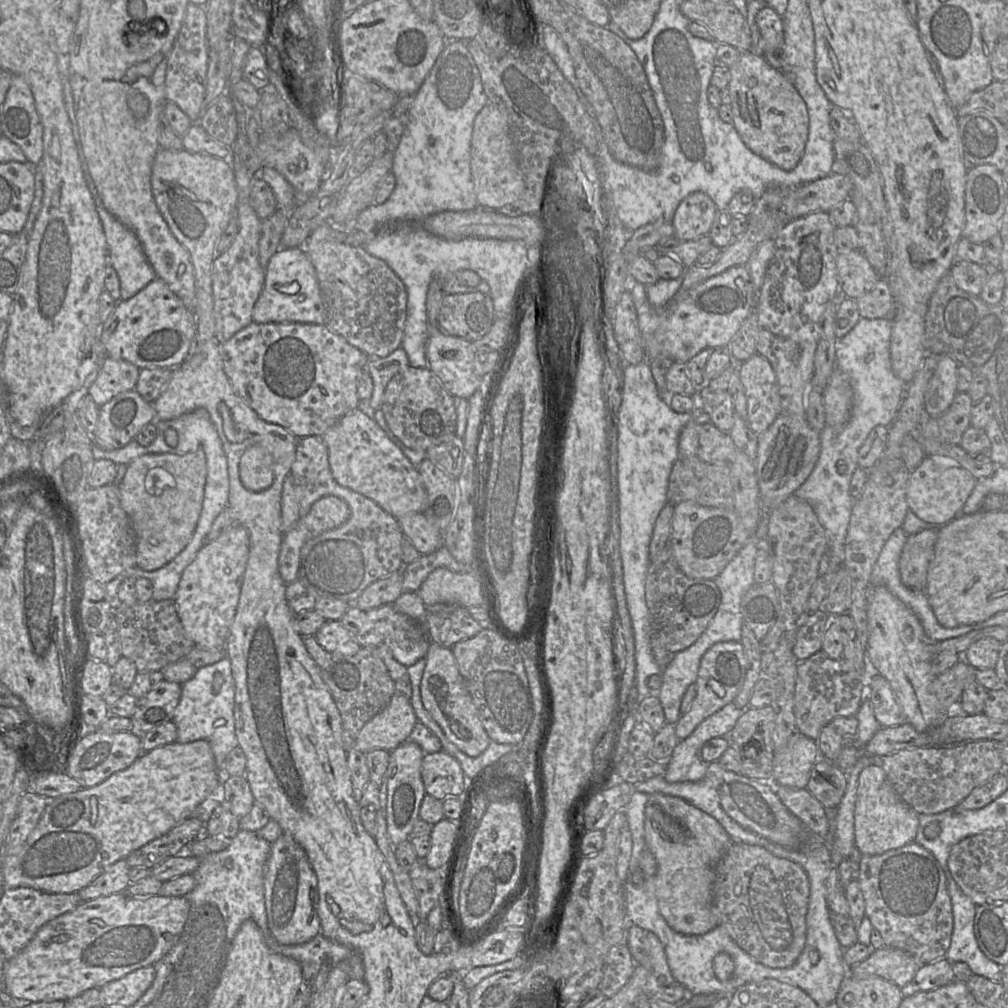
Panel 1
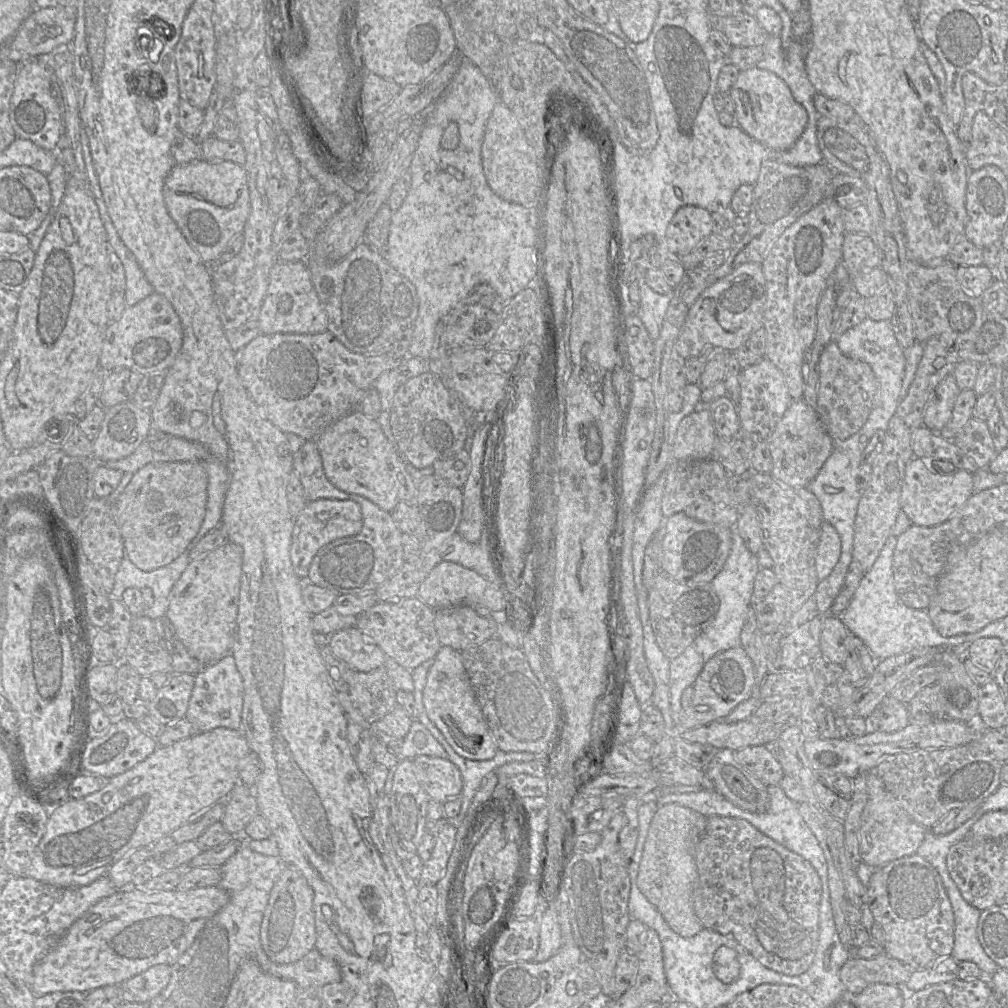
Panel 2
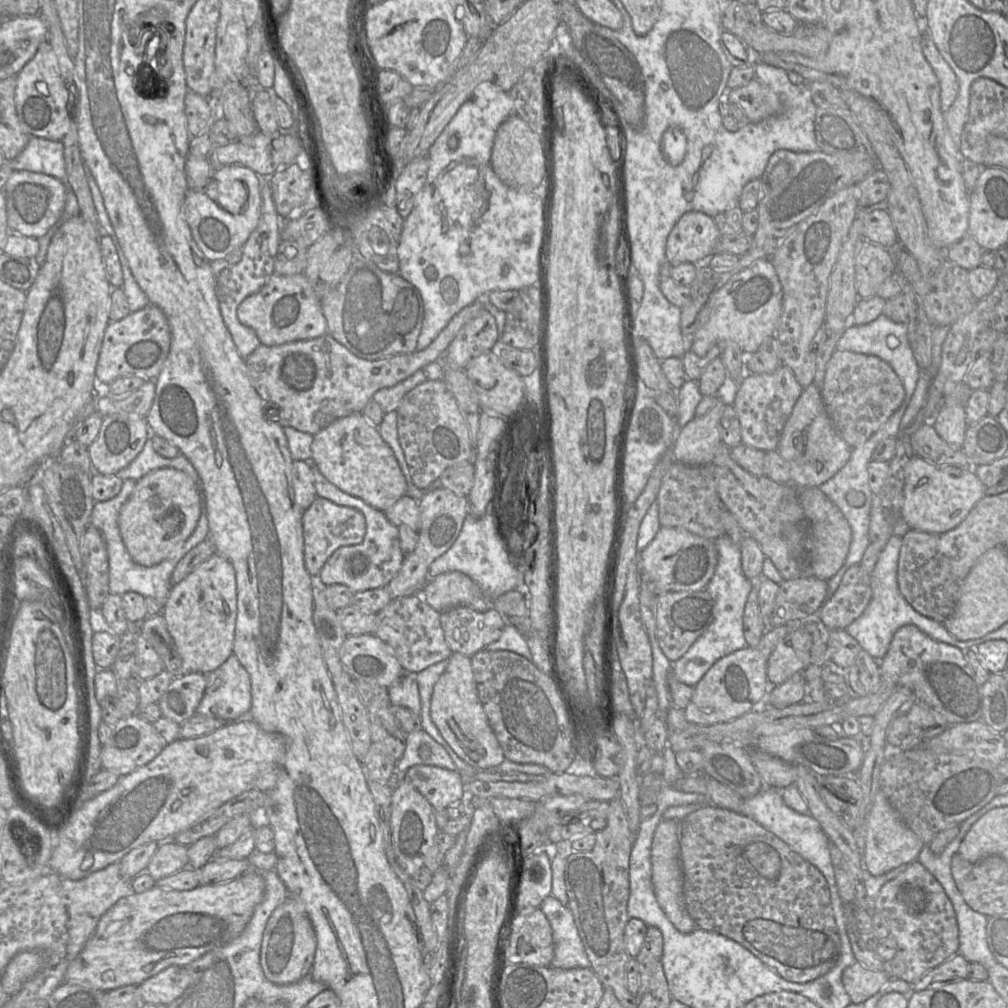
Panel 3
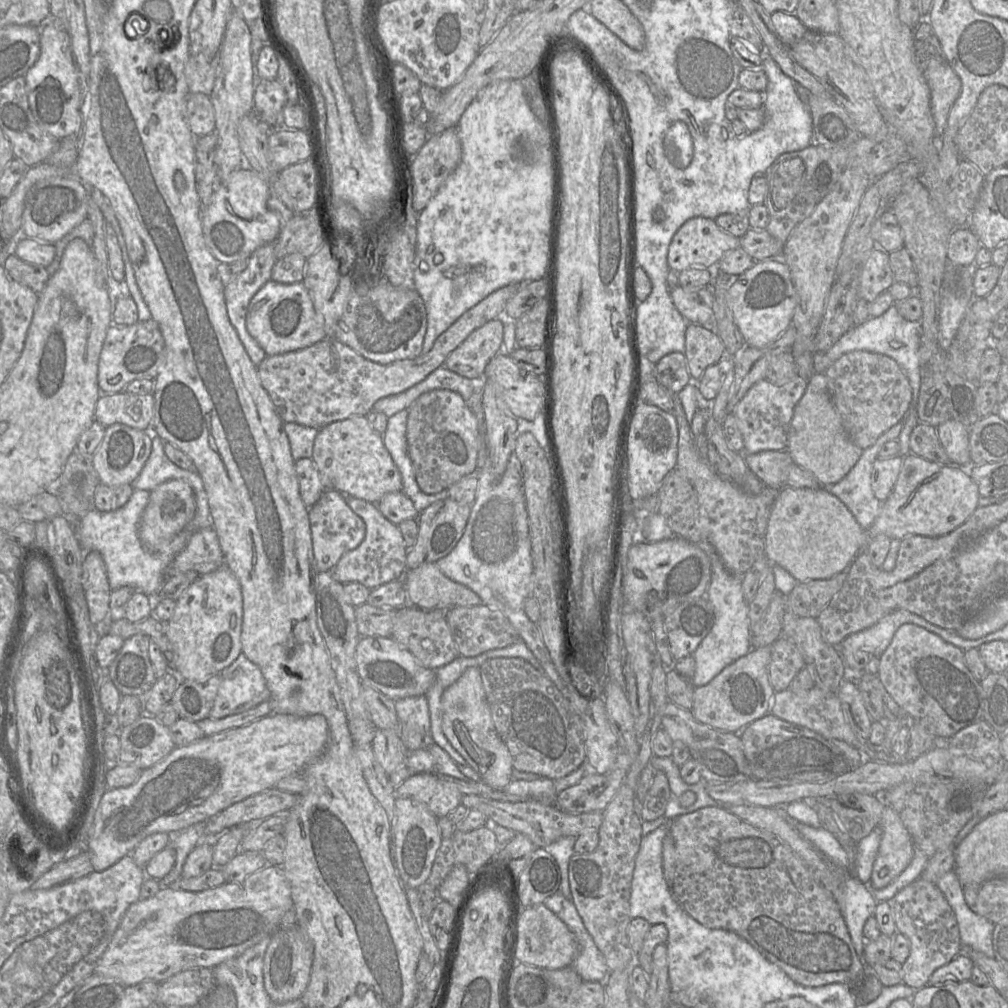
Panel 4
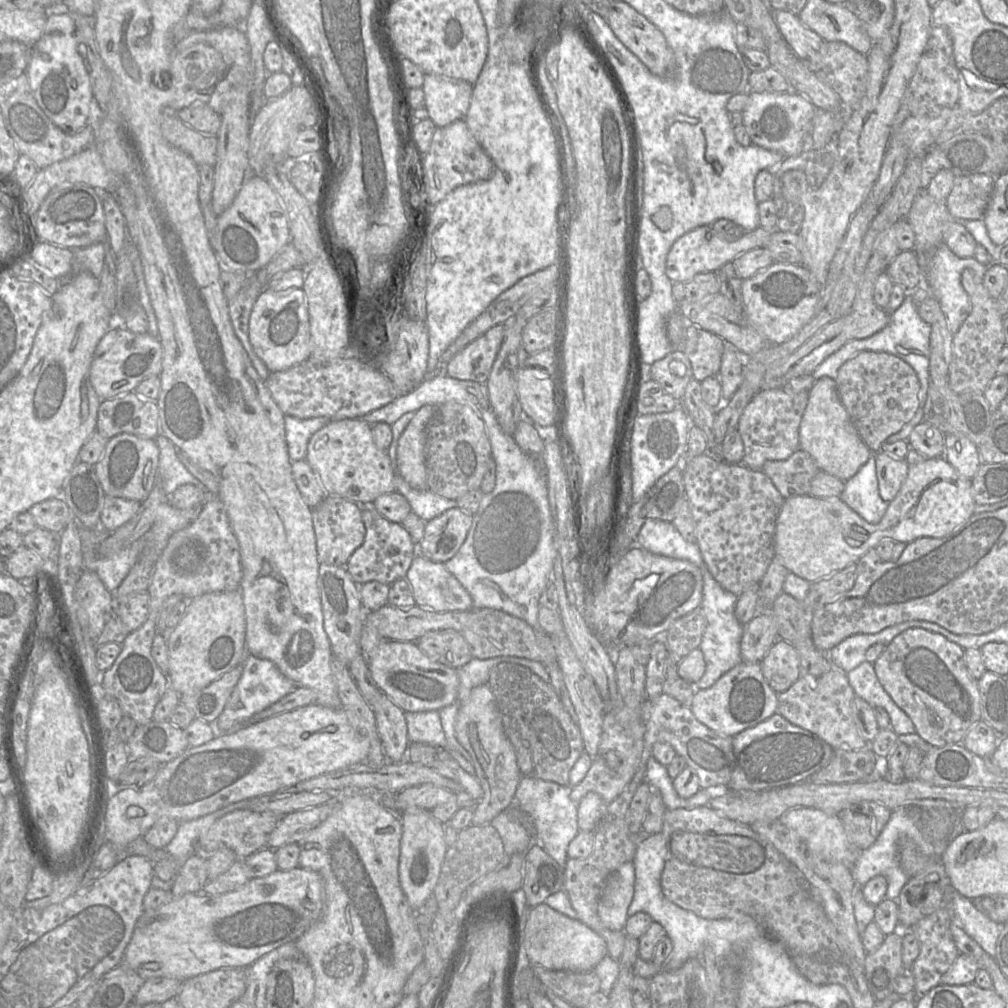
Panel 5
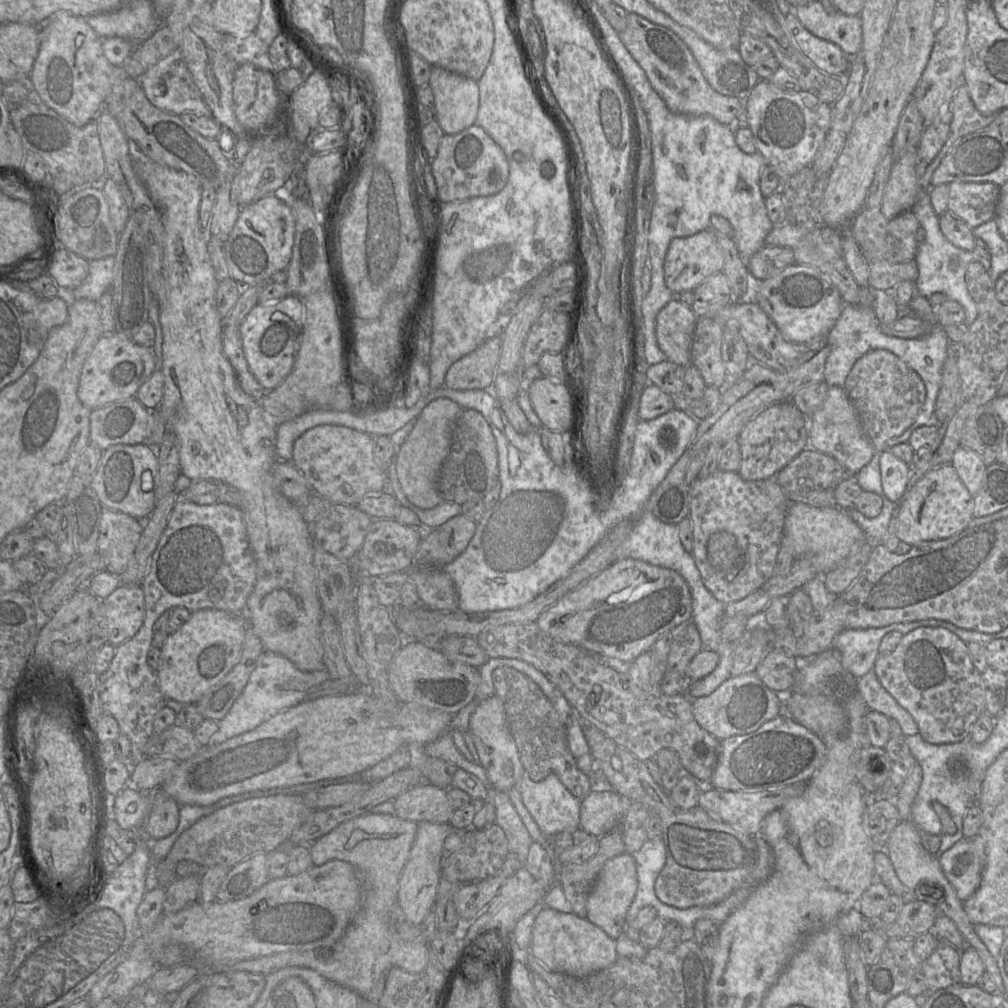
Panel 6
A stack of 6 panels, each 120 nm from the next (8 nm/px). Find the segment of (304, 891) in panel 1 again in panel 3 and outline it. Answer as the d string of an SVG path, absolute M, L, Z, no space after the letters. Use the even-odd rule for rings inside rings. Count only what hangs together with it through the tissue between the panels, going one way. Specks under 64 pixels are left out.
M288 894L287 899L280 904L269 917L263 933L260 951L260 964L265 977L272 983L287 985L298 982L310 975L316 953L317 939L311 920L299 899Z

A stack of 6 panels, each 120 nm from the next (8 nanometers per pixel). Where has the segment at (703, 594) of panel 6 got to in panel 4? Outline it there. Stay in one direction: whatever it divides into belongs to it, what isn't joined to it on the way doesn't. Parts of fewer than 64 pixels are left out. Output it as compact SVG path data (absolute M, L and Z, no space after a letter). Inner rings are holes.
M707 541L696 543L710 559L711 579L705 597L713 607L714 623L710 632L692 654L695 672L691 678L694 687L701 687L714 679L726 666L745 656L752 648L748 624L748 606L743 598L741 578L729 573L715 548Z

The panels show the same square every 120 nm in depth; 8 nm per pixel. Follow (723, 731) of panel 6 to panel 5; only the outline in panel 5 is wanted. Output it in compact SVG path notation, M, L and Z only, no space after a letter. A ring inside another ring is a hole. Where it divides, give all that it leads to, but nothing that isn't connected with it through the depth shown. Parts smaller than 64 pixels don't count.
M741 661L710 688L695 690L690 709L711 730L734 737L777 713L778 694L767 684L760 663Z

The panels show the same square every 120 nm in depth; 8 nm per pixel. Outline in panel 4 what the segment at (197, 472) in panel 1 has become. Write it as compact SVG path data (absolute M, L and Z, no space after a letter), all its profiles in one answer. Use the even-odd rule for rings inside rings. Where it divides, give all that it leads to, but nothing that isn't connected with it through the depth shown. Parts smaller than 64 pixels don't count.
M172 479L156 486L150 491L149 501L138 527L143 548L149 553L158 552L163 541L173 538L193 519L195 510L194 492L184 480Z

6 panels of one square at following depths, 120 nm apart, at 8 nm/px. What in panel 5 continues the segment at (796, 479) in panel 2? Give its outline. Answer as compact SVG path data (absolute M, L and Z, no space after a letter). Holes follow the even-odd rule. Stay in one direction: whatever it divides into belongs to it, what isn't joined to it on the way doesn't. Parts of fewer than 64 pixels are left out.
M827 376L815 380L808 393L808 403L799 426L799 449L814 459L820 471L842 481L853 477L873 454L853 426L840 400L835 380Z

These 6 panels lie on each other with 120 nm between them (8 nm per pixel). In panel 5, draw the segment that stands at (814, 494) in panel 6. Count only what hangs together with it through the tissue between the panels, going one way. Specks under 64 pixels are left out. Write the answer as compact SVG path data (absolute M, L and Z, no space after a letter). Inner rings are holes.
M798 449L785 460L768 460L761 471L766 474L784 499L810 495L810 484L820 471L814 459Z

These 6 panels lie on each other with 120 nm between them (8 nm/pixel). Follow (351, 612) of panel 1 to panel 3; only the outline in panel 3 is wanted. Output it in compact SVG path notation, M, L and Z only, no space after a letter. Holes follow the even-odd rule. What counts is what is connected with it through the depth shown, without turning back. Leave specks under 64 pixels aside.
M420 594L392 599L376 615L378 627L374 635L391 648L404 672L417 674L451 656L452 650L441 627L440 613L428 605Z

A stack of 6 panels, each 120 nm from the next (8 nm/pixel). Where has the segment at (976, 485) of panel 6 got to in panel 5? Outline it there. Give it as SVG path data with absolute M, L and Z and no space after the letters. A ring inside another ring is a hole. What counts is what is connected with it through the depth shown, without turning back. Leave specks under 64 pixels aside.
M945 434L944 458L964 478L971 480L982 463L978 447L968 438Z

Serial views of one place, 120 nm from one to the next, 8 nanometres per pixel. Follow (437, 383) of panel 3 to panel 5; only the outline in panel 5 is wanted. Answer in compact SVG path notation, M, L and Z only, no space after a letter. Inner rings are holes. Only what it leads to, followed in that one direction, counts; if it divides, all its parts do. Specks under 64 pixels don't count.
M448 401L434 405L436 409L426 427L425 466L427 489L456 500L469 491L480 488L491 447L483 421L466 404Z

